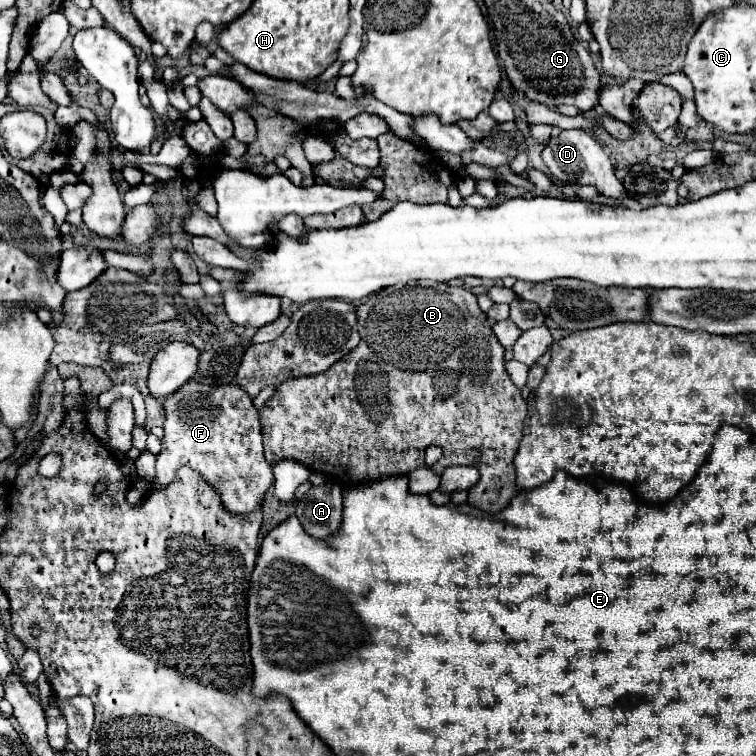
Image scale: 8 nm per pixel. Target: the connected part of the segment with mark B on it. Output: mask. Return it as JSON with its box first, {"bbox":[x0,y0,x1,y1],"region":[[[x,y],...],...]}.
{"bbox":[260,282,528,514],"region":[[[408,282],[406,286],[388,286],[378,294],[370,294],[370,298],[356,308],[356,316],[358,316],[358,332],[362,334],[362,338],[360,338],[360,344],[350,354],[346,354],[346,358],[342,358],[340,362],[334,362],[334,366],[330,366],[330,370],[322,374],[308,376],[308,378],[288,378],[286,382],[282,382],[282,386],[276,388],[276,394],[264,404],[260,412],[260,422],[262,422],[262,444],[264,444],[266,462],[274,466],[282,460],[294,460],[304,464],[308,470],[330,476],[332,480],[342,484],[342,488],[354,488],[358,484],[374,482],[386,476],[406,476],[410,470],[424,466],[426,446],[440,446],[444,450],[444,458],[440,460],[440,464],[434,464],[430,470],[434,470],[434,474],[440,476],[442,468],[450,464],[478,466],[480,480],[476,486],[468,490],[468,504],[488,514],[496,514],[504,510],[510,504],[510,500],[518,494],[512,460],[522,438],[522,424],[528,412],[528,404],[522,398],[520,390],[512,384],[504,368],[504,348],[498,344],[492,328],[486,324],[486,314],[480,312],[476,304],[476,296],[462,286],[440,284],[440,282]]]}

